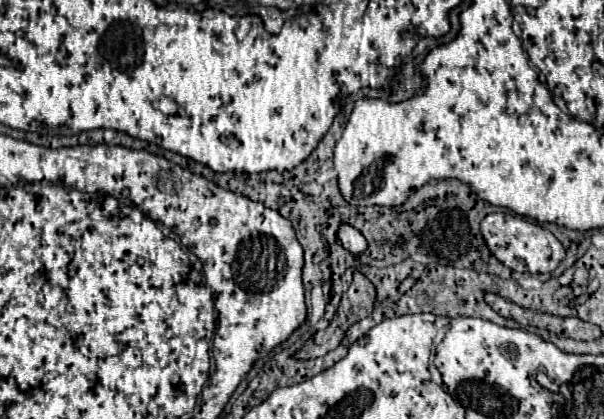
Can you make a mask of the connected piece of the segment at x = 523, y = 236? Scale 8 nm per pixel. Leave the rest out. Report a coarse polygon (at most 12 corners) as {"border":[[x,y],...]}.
{"border":[[492,212],[490,252],[514,272],[548,274],[564,246],[540,224]]}

